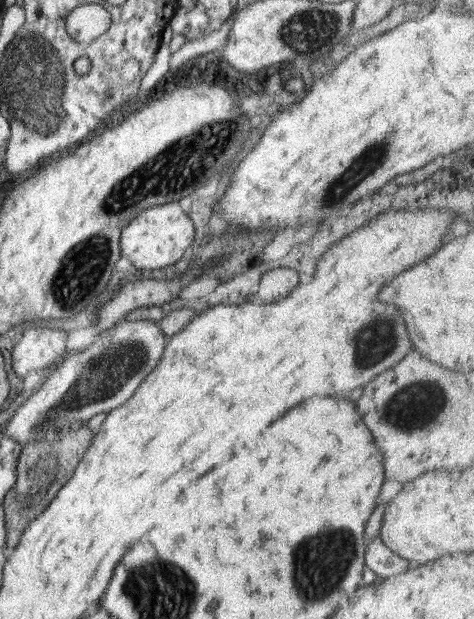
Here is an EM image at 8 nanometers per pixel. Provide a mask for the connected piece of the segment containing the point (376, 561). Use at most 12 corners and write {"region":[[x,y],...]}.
{"region":[[376,536],[365,539],[365,565],[380,579],[407,570],[409,561]]}

